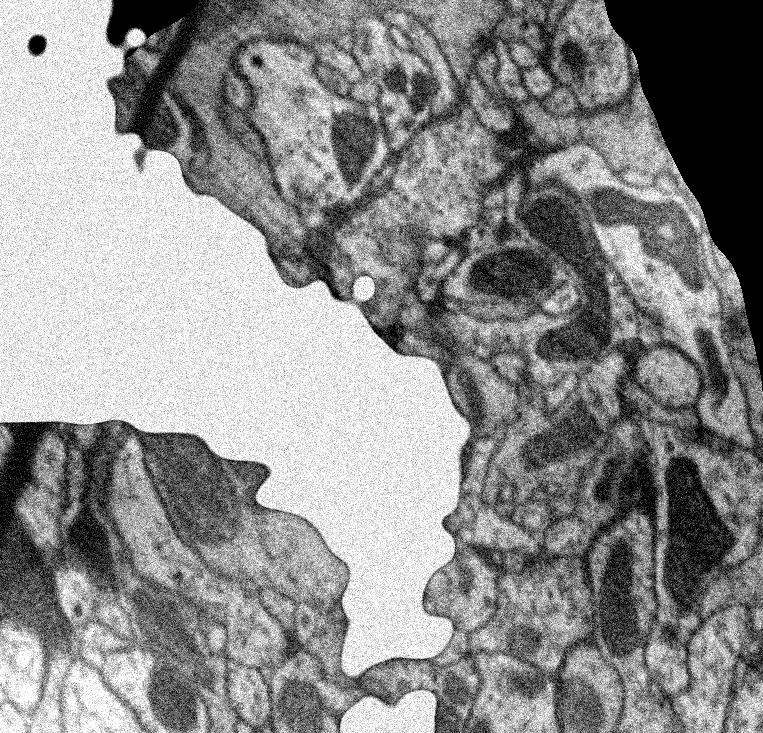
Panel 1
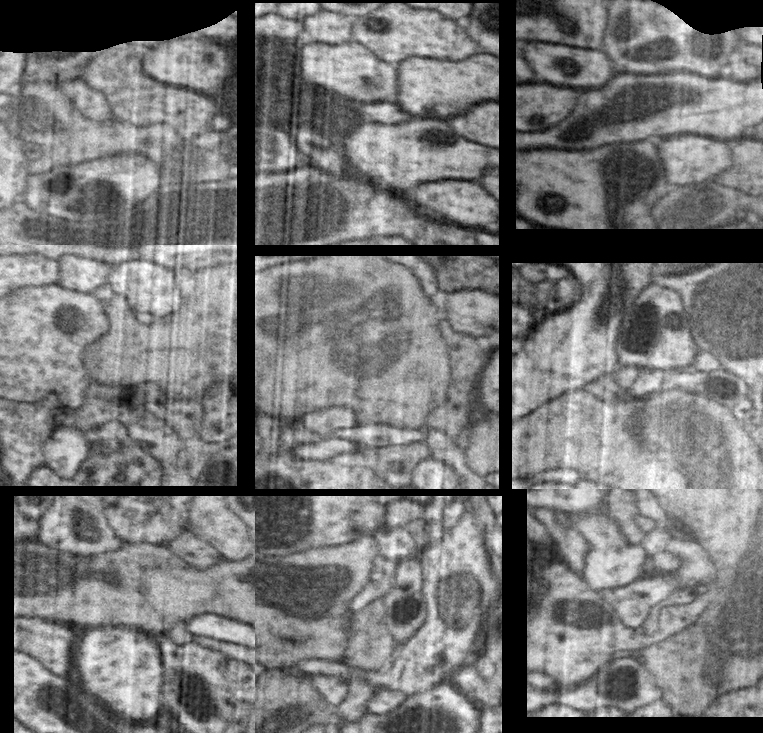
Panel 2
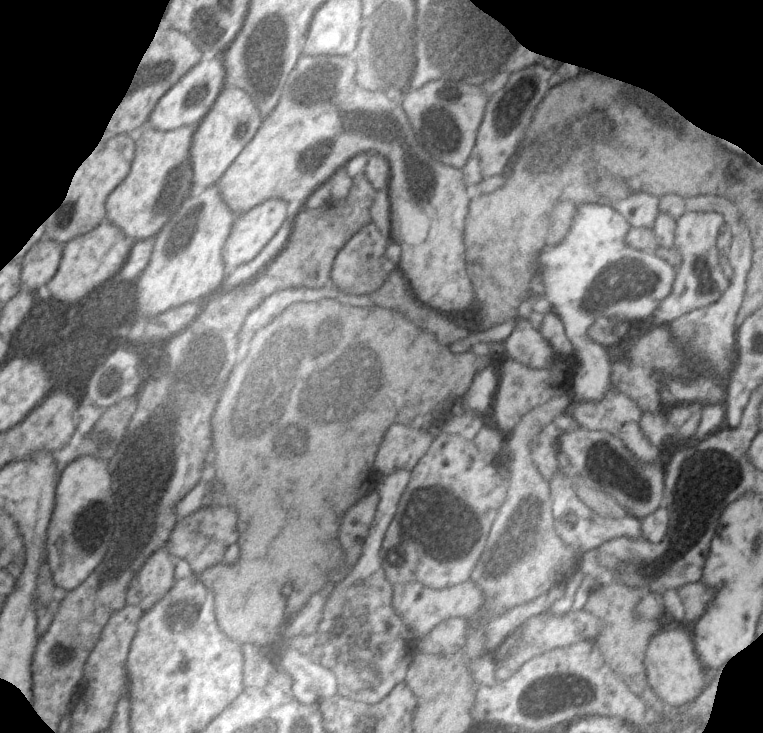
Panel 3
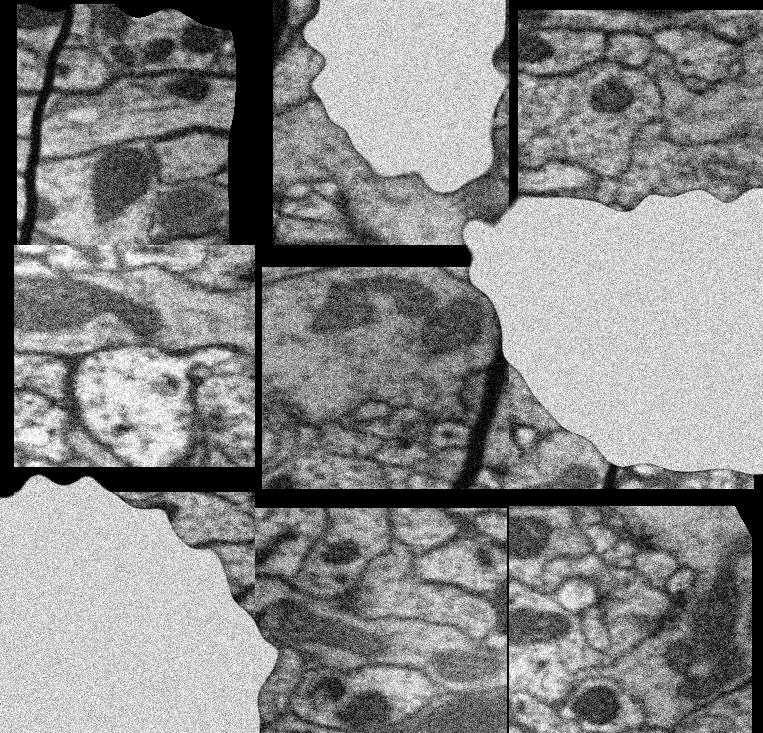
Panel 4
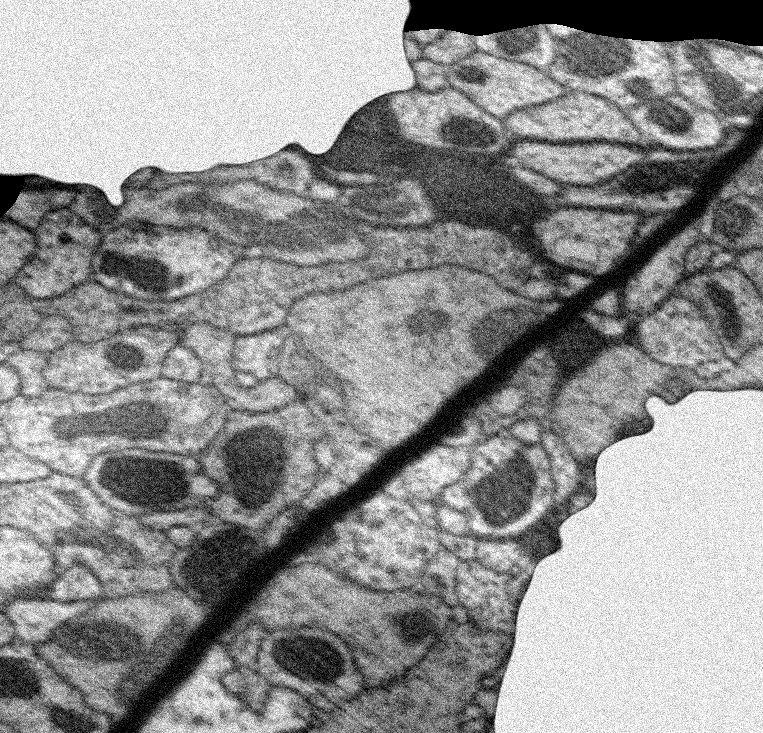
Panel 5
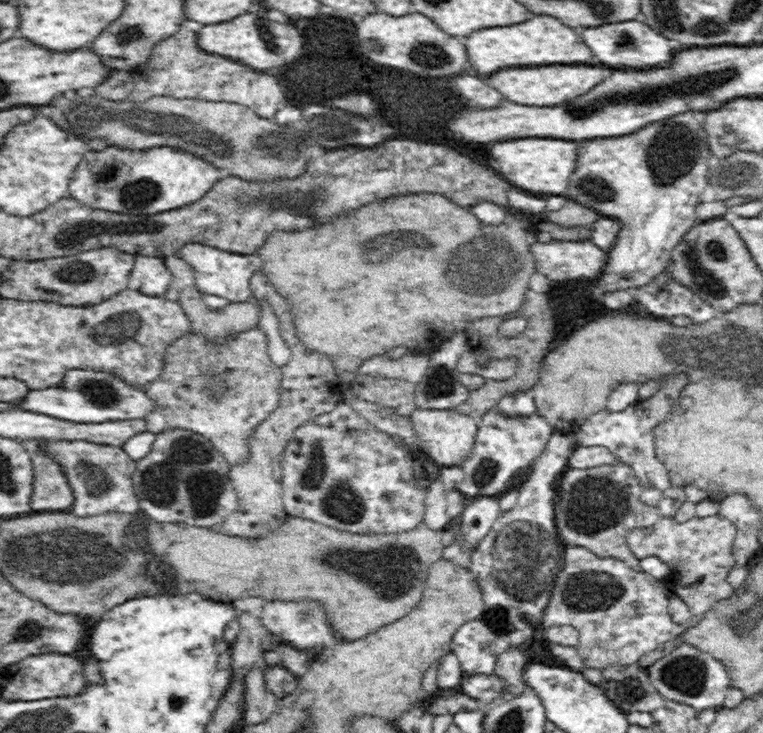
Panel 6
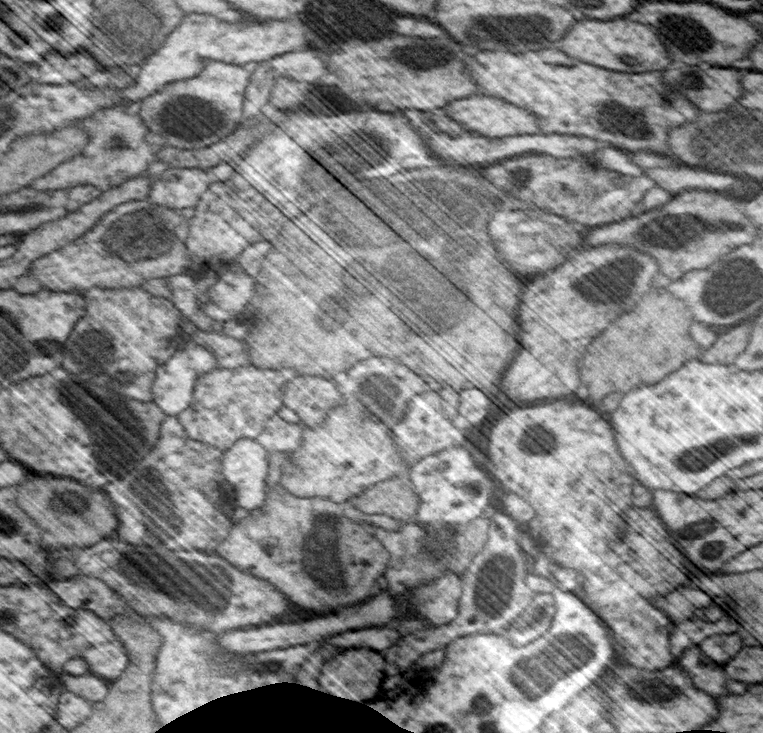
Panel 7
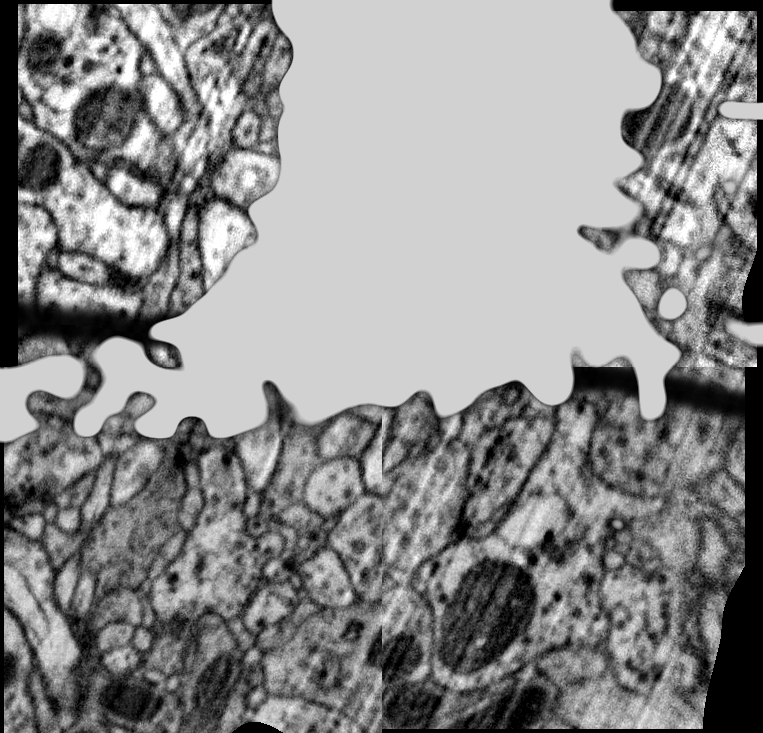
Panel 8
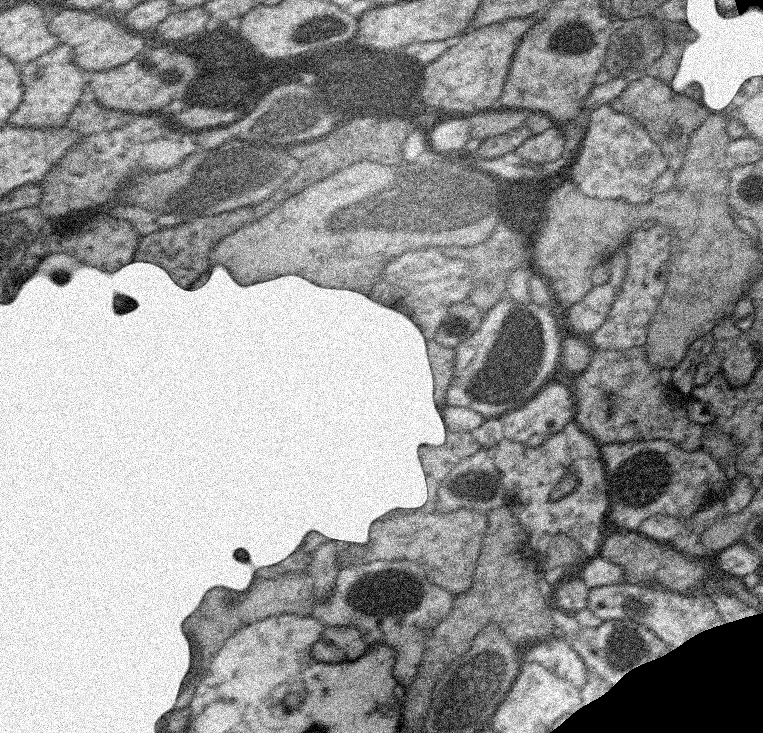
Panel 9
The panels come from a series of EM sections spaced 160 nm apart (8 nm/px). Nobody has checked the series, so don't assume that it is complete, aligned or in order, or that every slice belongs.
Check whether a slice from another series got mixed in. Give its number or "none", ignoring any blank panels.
8

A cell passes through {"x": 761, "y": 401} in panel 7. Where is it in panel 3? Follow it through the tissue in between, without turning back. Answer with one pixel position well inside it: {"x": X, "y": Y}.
{"x": 593, "y": 272}

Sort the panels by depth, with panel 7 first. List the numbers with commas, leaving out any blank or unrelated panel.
7, 1, 3, 2, 4, 6, 5, 9

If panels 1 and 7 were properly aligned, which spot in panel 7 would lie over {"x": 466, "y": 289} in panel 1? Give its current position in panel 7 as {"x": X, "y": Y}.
{"x": 497, "y": 526}

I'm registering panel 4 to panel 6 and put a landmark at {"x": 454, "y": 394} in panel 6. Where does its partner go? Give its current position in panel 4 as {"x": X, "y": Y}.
{"x": 437, "y": 445}

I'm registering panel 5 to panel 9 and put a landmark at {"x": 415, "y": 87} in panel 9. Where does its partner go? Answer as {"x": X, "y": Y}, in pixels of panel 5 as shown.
{"x": 550, "y": 226}

